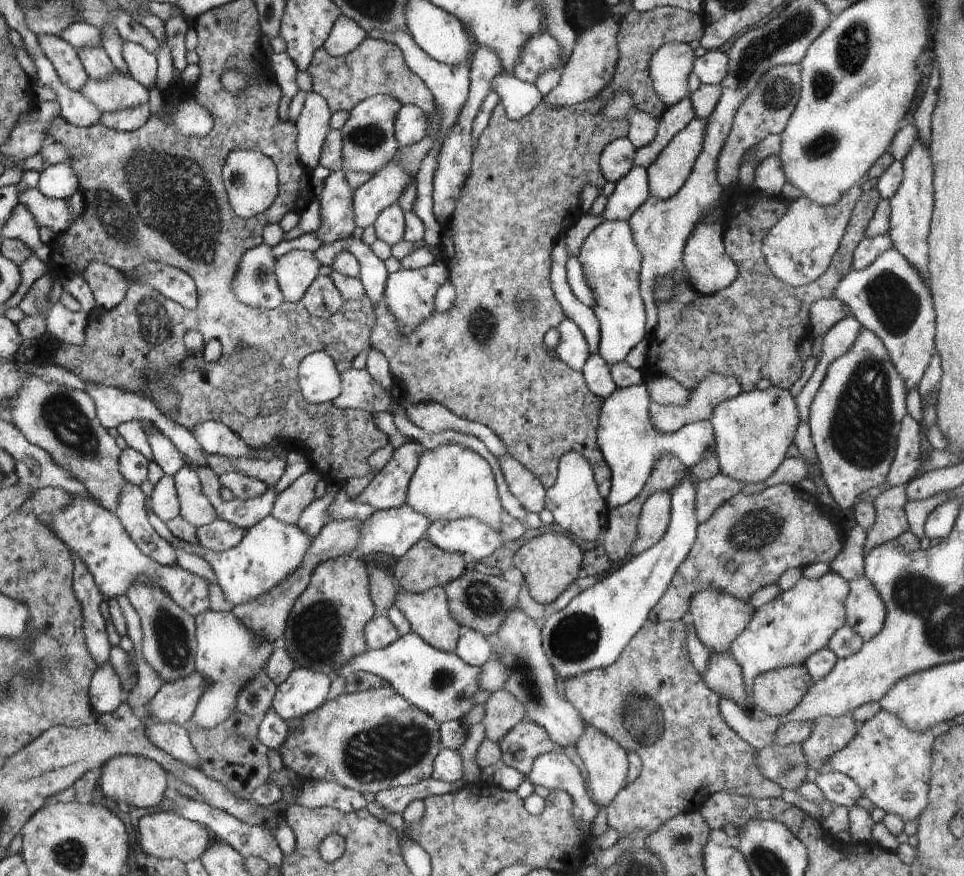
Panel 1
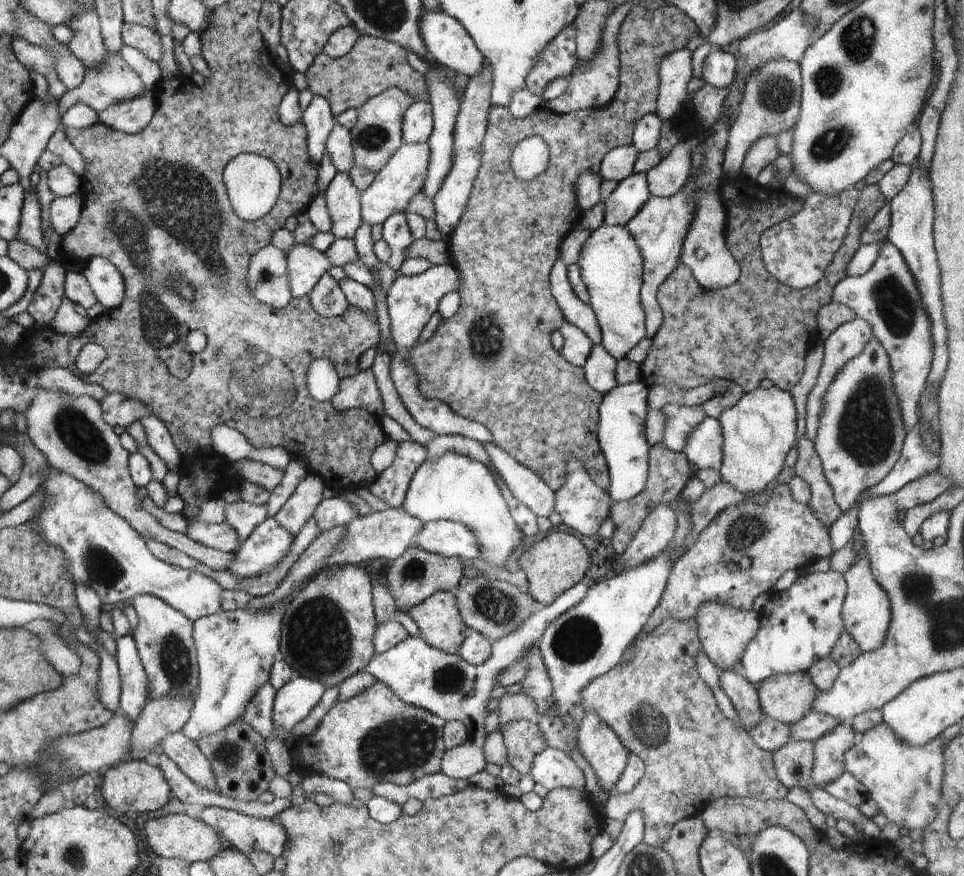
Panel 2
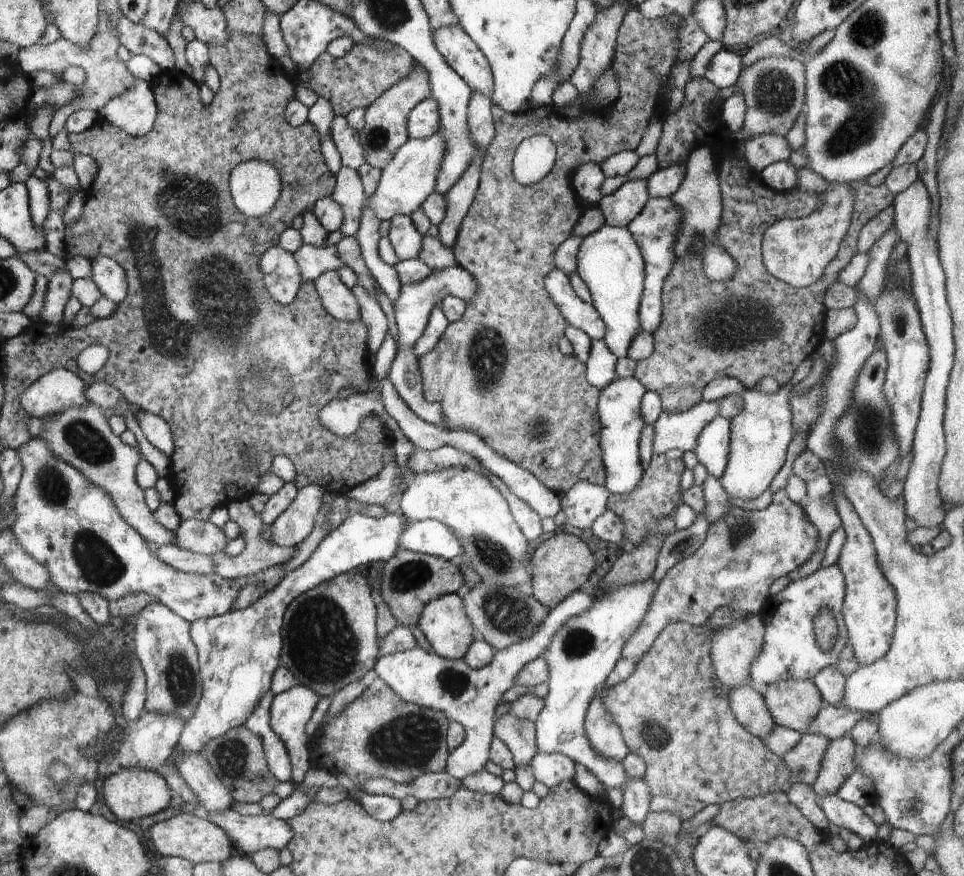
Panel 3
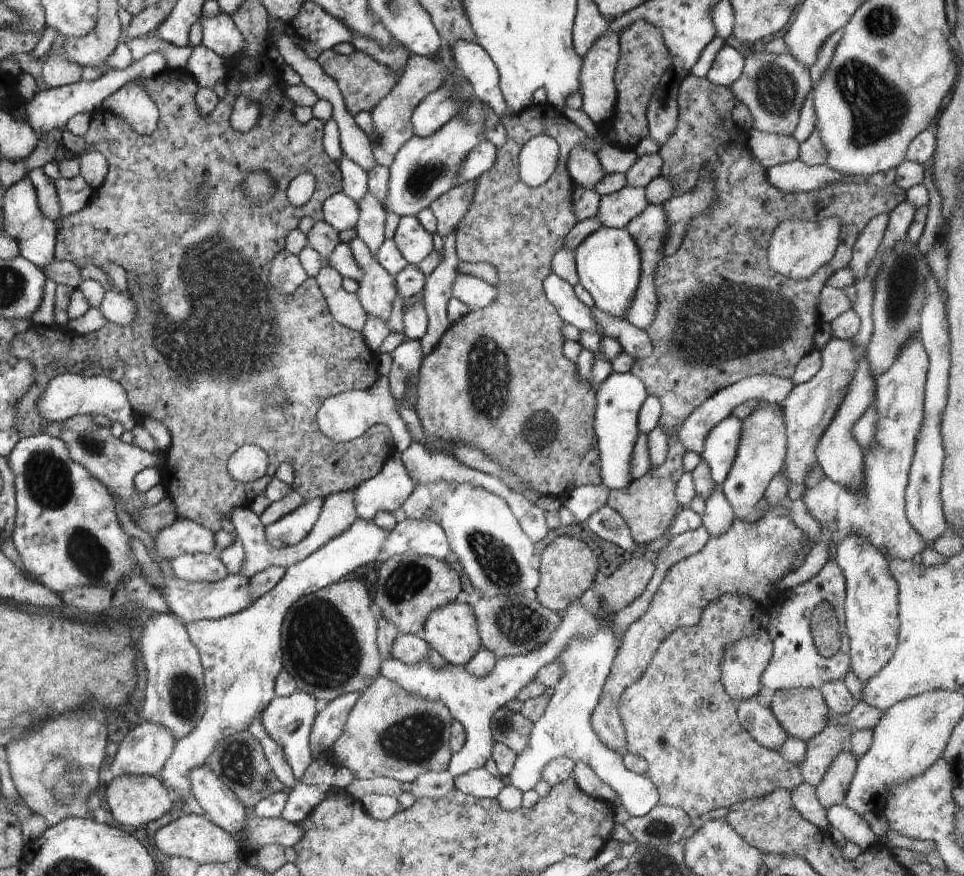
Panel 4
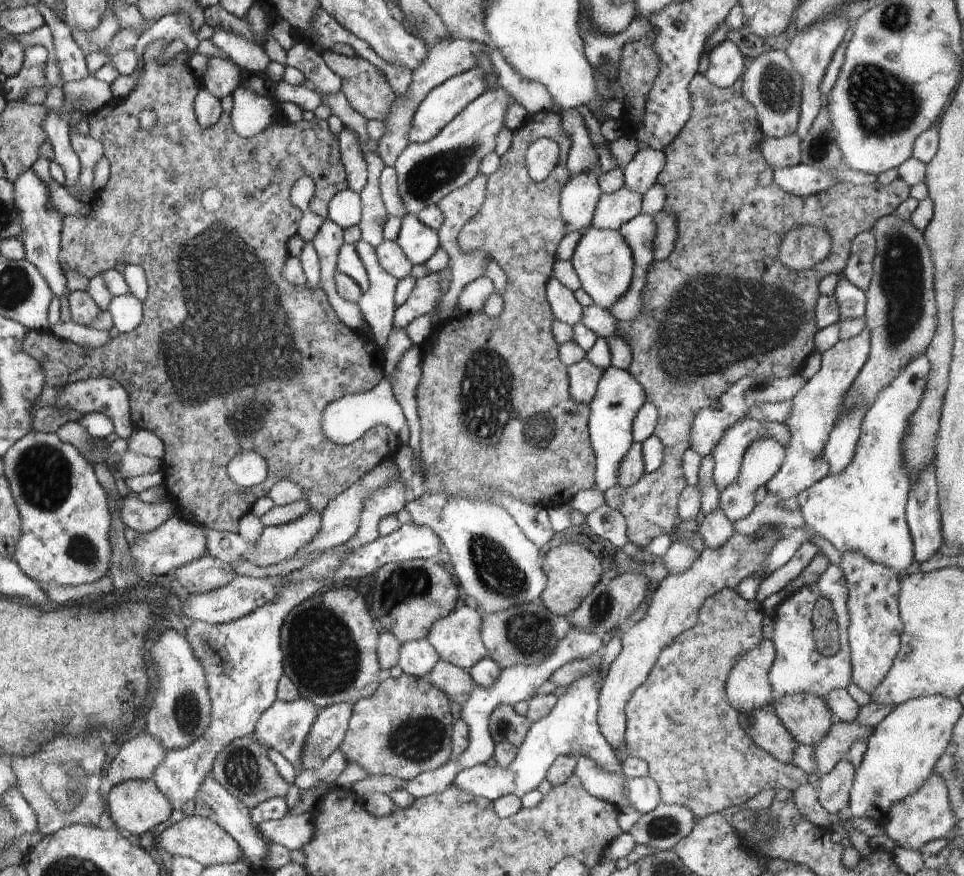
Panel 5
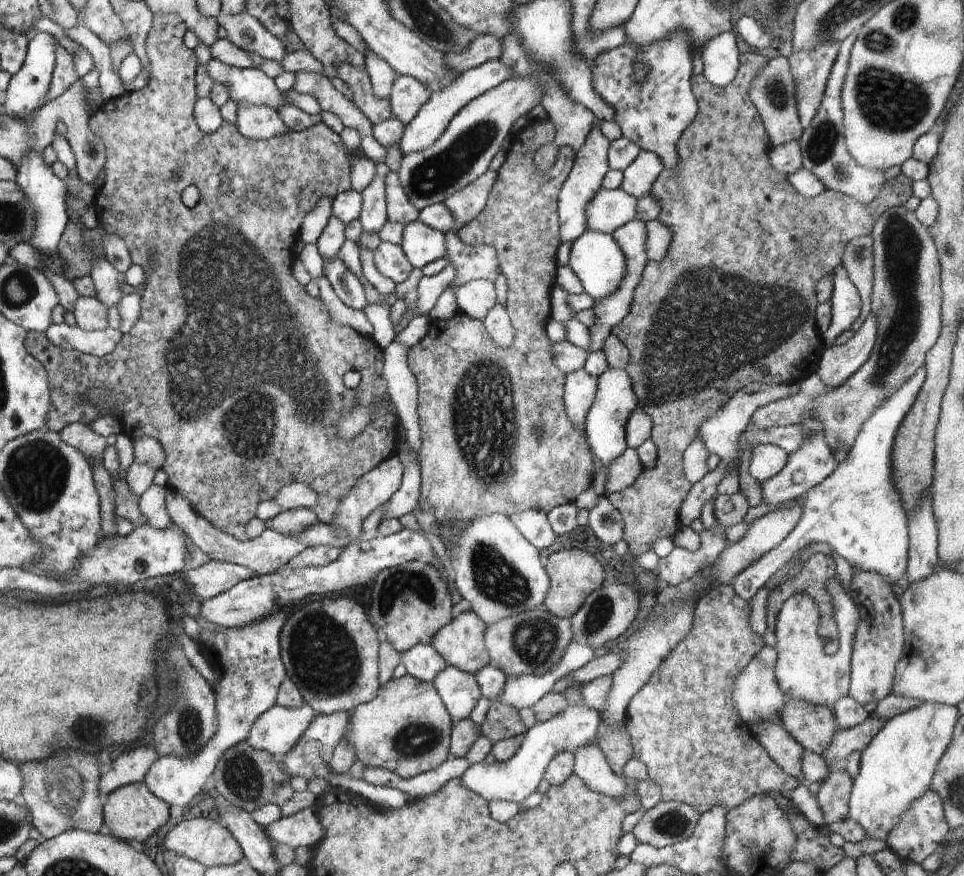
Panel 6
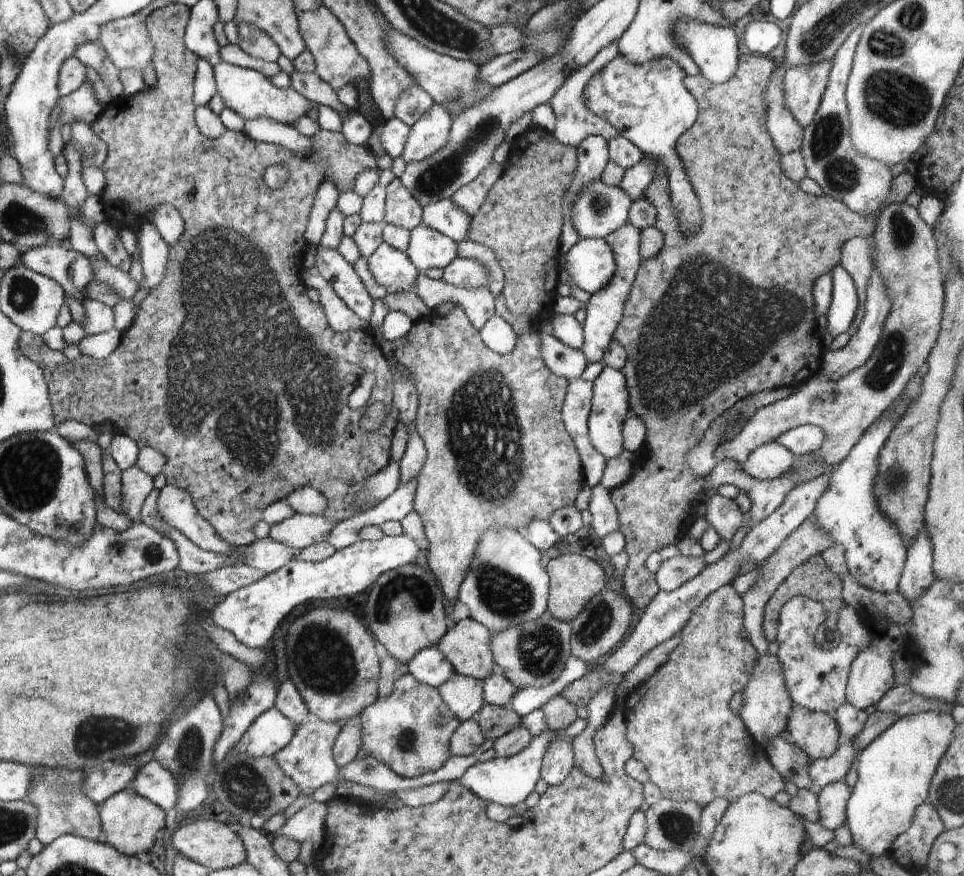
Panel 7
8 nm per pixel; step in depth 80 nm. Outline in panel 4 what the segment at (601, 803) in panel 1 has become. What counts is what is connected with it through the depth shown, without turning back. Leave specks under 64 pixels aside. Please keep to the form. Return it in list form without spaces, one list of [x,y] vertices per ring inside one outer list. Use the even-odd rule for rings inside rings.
[[[777,507],[754,525],[736,518],[725,535],[709,537],[700,552],[670,567],[644,616],[622,633],[610,674],[591,716],[592,728],[600,740],[621,757],[628,754],[625,728],[619,713],[621,696],[644,674],[660,643],[667,636],[680,627],[688,628],[700,622],[701,614],[708,604],[724,593],[749,596],[765,607],[770,600],[772,586],[785,572],[789,572],[789,566],[793,565],[797,554],[806,545],[810,545],[807,536],[783,509]]]

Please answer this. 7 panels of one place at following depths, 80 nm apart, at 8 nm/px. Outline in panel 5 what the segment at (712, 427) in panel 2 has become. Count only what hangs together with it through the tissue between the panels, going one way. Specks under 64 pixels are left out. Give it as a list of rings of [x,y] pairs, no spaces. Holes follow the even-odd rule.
[[[744,417],[740,422],[728,427],[711,453],[715,462],[713,479],[720,493],[736,482],[745,450],[757,439],[765,437],[776,439],[784,448],[789,445],[789,430],[784,423],[765,424]]]

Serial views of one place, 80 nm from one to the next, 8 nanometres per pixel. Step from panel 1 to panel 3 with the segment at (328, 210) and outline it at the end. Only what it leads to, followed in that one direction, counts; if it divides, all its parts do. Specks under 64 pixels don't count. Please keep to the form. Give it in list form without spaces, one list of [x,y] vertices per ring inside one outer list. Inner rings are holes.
[[[341,166],[335,174],[335,189],[330,197],[341,204],[345,214],[340,231],[346,237],[354,237],[358,232],[362,209],[368,198],[357,169]]]

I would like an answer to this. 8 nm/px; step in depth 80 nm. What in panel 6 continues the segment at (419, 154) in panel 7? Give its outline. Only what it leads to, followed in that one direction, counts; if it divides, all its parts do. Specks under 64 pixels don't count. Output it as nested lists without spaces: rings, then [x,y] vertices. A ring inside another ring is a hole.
[[[493,59],[477,68],[466,70],[455,82],[452,82],[451,86],[432,93],[431,98],[423,105],[423,108],[416,114],[412,122],[405,126],[405,132],[399,145],[402,155],[420,153],[432,148],[448,129],[452,118],[455,118],[455,115],[466,104],[485,94],[488,90],[508,81],[510,78],[511,70],[503,61],[501,59]]]

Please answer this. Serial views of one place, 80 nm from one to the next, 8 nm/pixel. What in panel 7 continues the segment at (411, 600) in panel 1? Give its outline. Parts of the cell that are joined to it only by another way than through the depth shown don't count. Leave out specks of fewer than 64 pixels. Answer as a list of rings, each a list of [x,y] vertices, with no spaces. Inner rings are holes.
[[[470,617],[446,630],[436,650],[442,652],[455,672],[482,681],[497,671],[490,652],[490,638],[490,630]]]

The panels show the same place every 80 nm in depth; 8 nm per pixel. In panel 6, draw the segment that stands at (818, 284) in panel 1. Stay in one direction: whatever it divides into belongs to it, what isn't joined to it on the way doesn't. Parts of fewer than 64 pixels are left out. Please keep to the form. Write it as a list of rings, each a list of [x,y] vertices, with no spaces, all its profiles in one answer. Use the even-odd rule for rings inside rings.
[[[756,52],[746,53],[740,55],[740,67],[736,74],[736,78],[732,84],[728,87],[716,87],[706,81],[706,78],[701,75],[692,76],[691,88],[696,102],[698,102],[698,114],[694,116],[694,120],[680,136],[678,143],[676,144],[676,156],[678,156],[678,168],[676,170],[665,170],[658,176],[655,184],[652,184],[652,189],[649,195],[660,206],[661,212],[658,216],[658,221],[664,224],[666,228],[671,229],[671,244],[662,261],[649,261],[640,276],[640,283],[633,291],[633,300],[628,315],[624,318],[614,329],[611,330],[611,334],[622,342],[630,352],[630,361],[626,366],[625,372],[628,374],[634,393],[636,394],[637,408],[642,409],[641,412],[647,413],[649,420],[653,423],[650,439],[657,447],[657,460],[654,468],[643,468],[643,472],[636,478],[636,481],[632,485],[629,485],[625,490],[617,491],[614,493],[606,494],[608,501],[620,512],[623,519],[624,528],[624,541],[630,549],[629,555],[631,559],[629,564],[633,578],[632,582],[635,590],[640,592],[640,595],[644,595],[647,592],[656,591],[657,579],[656,573],[647,572],[639,564],[638,558],[650,550],[654,550],[655,542],[662,538],[673,539],[675,534],[681,530],[684,526],[679,519],[679,509],[684,503],[684,498],[690,492],[693,484],[686,480],[686,476],[683,472],[682,454],[684,450],[690,446],[690,444],[698,437],[698,428],[704,420],[708,420],[712,414],[716,414],[720,408],[724,408],[728,404],[728,400],[732,398],[732,394],[736,394],[736,390],[744,388],[746,384],[750,382],[764,382],[765,384],[783,384],[784,382],[797,382],[815,373],[818,360],[821,353],[826,349],[824,342],[822,342],[821,332],[818,330],[815,322],[815,312],[818,306],[818,300],[816,299],[816,284],[826,276],[833,275],[836,268],[843,266],[844,250],[846,246],[854,239],[862,237],[864,234],[872,233],[872,228],[876,225],[878,218],[890,210],[890,208],[902,207],[908,201],[908,198],[913,197],[911,190],[911,182],[904,175],[896,176],[891,180],[885,181],[882,184],[882,192],[876,200],[872,200],[870,204],[860,204],[856,202],[852,196],[841,194],[834,190],[825,189],[821,194],[816,197],[804,197],[802,194],[798,194],[786,180],[784,174],[777,173],[772,164],[770,164],[770,158],[768,158],[768,148],[771,146],[771,142],[768,138],[768,134],[765,132],[762,124],[762,120],[750,96],[748,96],[748,90],[752,88],[752,82],[756,80],[756,76],[764,70],[764,66],[768,64],[769,58],[760,56]],[[806,233],[810,233],[816,238],[818,246],[816,246],[816,252],[808,254],[808,256],[800,256],[796,250],[798,250],[798,244],[802,240],[802,236]]]

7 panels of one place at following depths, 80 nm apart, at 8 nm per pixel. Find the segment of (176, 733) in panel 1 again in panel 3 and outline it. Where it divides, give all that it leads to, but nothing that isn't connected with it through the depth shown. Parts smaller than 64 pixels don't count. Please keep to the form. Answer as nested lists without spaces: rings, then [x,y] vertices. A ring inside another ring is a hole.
[[[174,750],[172,755],[175,756],[175,766],[179,774],[206,812],[217,815],[232,810],[232,802],[235,800],[201,753],[180,753]]]

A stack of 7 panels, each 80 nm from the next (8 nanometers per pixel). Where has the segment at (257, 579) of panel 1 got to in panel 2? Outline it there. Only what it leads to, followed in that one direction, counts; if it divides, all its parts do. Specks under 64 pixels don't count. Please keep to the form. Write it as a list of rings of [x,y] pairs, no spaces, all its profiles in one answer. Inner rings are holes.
[[[272,517],[254,527],[229,565],[238,578],[254,576],[267,566],[278,564],[287,555],[294,537]]]

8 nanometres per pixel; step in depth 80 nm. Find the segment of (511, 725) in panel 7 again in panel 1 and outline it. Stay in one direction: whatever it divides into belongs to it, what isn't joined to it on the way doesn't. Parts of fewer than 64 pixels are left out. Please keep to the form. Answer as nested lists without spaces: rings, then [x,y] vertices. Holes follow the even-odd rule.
[[[522,719],[512,730],[509,730],[499,741],[502,751],[501,760],[525,777],[530,774],[534,759],[541,754],[559,751],[563,753],[566,746],[558,746],[546,734],[539,724]]]

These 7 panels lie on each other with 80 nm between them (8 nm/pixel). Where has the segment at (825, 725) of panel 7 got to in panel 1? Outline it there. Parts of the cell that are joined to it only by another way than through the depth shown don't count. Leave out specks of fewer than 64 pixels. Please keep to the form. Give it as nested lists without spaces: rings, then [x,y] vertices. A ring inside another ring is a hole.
[[[804,665],[759,674],[753,682],[751,704],[771,717],[786,716],[798,706],[813,682]]]

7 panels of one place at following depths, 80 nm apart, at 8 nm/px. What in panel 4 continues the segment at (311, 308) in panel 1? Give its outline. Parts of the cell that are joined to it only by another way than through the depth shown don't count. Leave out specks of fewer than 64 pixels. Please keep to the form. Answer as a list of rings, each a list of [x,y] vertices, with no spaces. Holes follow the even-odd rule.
[[[328,263],[319,270],[315,281],[326,299],[332,316],[346,328],[361,333],[366,324],[366,311],[360,304],[357,293],[352,294],[344,290],[342,279],[343,276]]]

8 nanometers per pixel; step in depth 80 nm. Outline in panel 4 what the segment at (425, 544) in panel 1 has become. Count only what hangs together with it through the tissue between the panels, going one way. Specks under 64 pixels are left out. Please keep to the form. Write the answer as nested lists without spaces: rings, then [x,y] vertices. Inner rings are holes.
[[[393,556],[382,563],[378,570],[374,600],[381,616],[392,623],[402,635],[423,632],[424,623],[431,612],[456,601],[462,592],[460,575],[448,565],[432,557]]]

